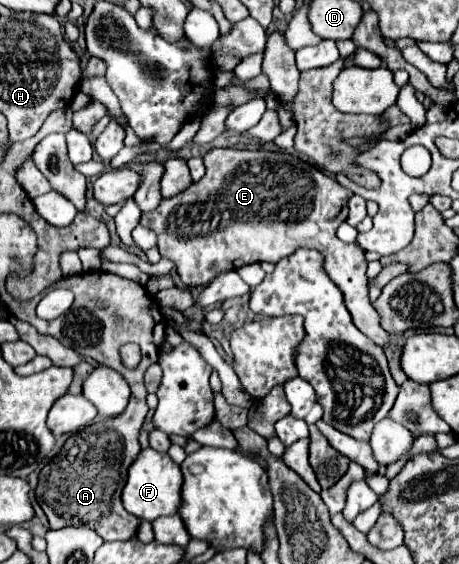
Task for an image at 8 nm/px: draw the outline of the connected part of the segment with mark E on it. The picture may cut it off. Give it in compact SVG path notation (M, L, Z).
M212 148L204 154L206 174L202 180L194 182L186 192L172 198L162 198L162 204L154 212L142 214L140 224L154 230L158 236L158 248L162 258L176 262L180 270L180 280L186 286L204 286L214 280L214 272L222 268L242 268L254 262L272 262L290 256L298 248L316 248L324 256L324 272L342 290L348 312L362 334L366 334L378 346L388 342L388 332L380 328L380 316L372 308L368 298L368 276L366 258L362 248L356 244L340 242L336 228L348 216L350 190L340 186L336 180L312 168L312 164L298 160L286 152L264 152L264 150L234 150L234 148Z

